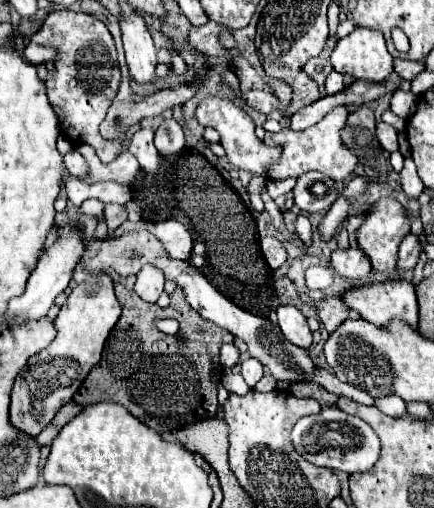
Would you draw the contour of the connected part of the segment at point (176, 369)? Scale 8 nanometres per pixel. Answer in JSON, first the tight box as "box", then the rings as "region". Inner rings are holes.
{"box":[72,283,234,435],"region":[[[118,283],[116,297],[122,305],[122,317],[106,341],[100,363],[88,373],[72,401],[80,407],[118,403],[158,435],[174,433],[186,425],[214,417],[222,375],[218,355],[224,343],[234,343],[234,337],[222,327],[200,319],[200,315],[188,307],[182,289],[174,291],[174,303],[166,309],[142,301],[134,291],[124,289]],[[164,317],[172,317],[180,323],[178,337],[156,329],[154,319]]]}

